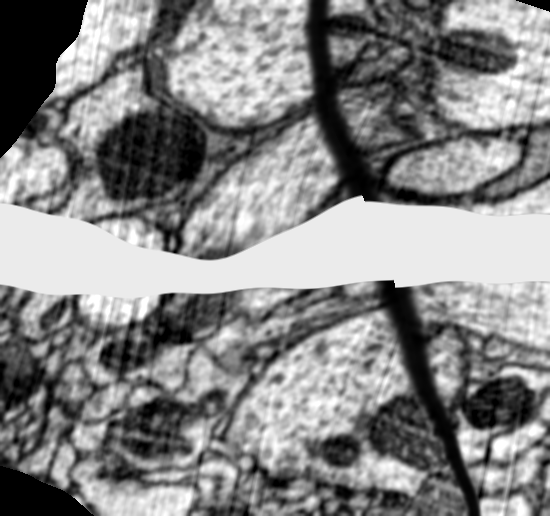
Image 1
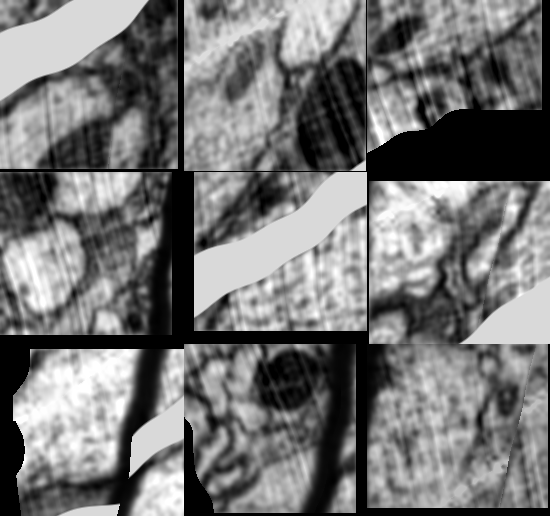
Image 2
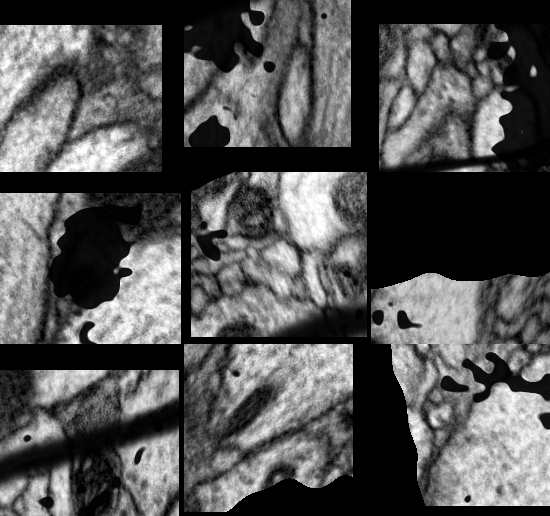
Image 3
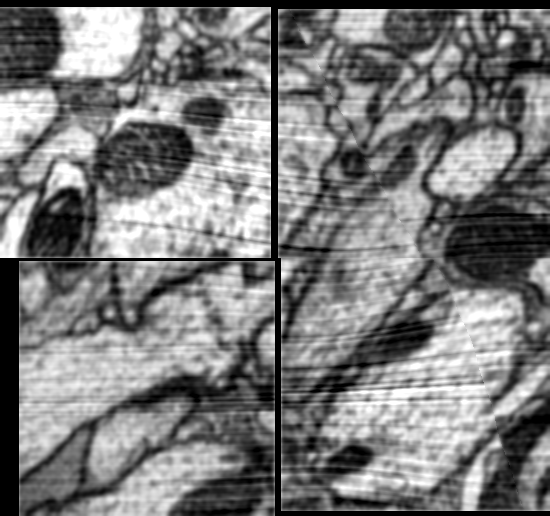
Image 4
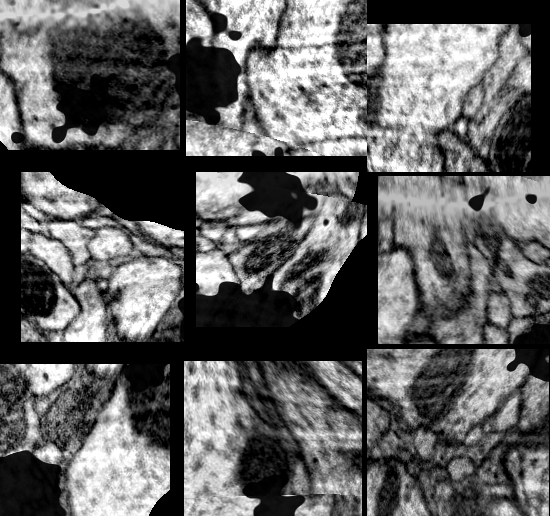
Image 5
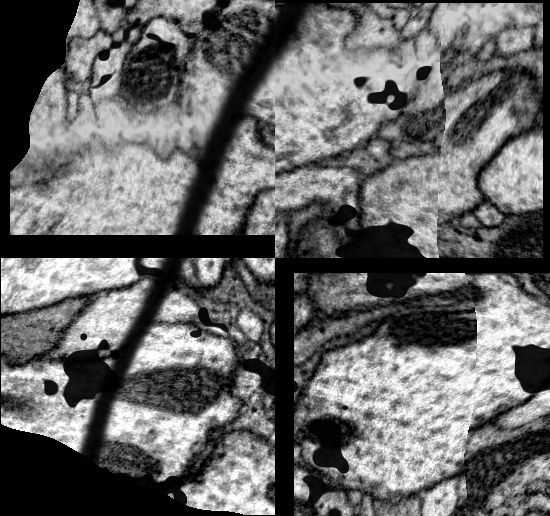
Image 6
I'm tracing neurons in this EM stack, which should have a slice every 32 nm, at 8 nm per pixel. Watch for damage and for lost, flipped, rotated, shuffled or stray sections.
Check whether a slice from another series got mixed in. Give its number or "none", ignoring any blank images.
none

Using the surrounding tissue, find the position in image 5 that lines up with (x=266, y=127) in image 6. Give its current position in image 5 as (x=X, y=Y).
(x=266, y=55)

